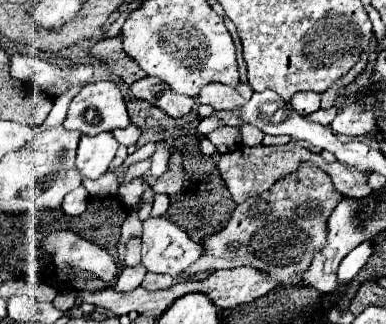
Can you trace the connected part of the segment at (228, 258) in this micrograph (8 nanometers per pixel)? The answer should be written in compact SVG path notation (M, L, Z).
M303 163L297 171L279 179L269 191L237 205L231 221L205 241L205 253L201 259L177 279L189 279L191 275L203 271L251 265L269 273L283 285L295 285L293 279L297 279L297 273L305 271L315 249L325 245L327 217L341 199L343 195L333 187L331 177L325 171L321 171L315 163Z

